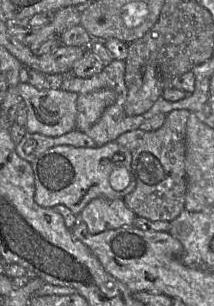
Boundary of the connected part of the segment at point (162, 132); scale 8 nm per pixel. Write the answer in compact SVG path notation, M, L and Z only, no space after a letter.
M176 109L166 115L163 125L155 131L140 128L121 134L115 141L130 150L131 167L136 180L135 189L123 200L136 216L151 221L172 221L184 210L186 197L186 124L187 109Z

